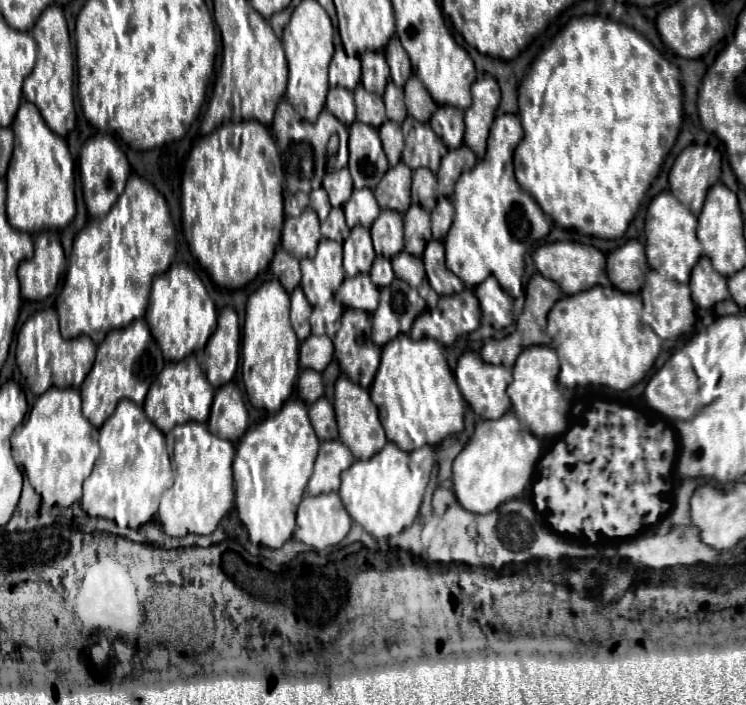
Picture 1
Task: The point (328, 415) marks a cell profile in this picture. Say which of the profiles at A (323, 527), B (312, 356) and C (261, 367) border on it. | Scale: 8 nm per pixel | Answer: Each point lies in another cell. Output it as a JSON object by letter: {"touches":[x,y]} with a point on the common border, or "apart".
{"A":"apart","B":"apart","C":"apart"}

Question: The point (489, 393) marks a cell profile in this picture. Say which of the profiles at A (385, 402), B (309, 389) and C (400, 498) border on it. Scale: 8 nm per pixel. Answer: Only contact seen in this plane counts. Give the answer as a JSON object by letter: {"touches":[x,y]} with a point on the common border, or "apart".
{"A":{"touches":[458,387]},"B":"apart","C":"apart"}

